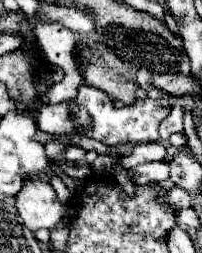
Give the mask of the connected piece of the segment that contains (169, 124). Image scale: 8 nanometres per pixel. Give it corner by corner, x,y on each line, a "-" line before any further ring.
173,106
171,114
159,126
159,135
163,140
167,140
171,134
181,132
181,130
183,130
183,114
181,114
181,108

